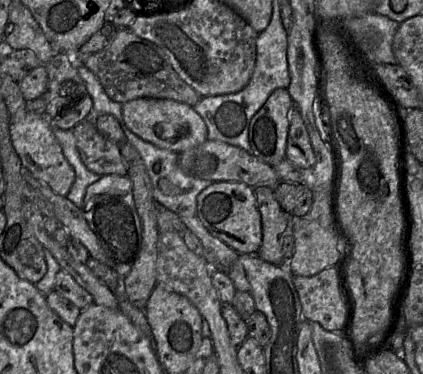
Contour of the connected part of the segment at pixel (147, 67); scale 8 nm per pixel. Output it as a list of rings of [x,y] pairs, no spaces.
[[[119,28],[113,41],[104,49],[89,55],[84,61],[77,61],[84,64],[99,79],[105,93],[113,101],[124,103],[137,98],[159,98],[171,99],[189,106],[195,106],[202,96],[192,87],[185,83],[172,68],[165,52],[148,41],[134,34],[127,28]]]

